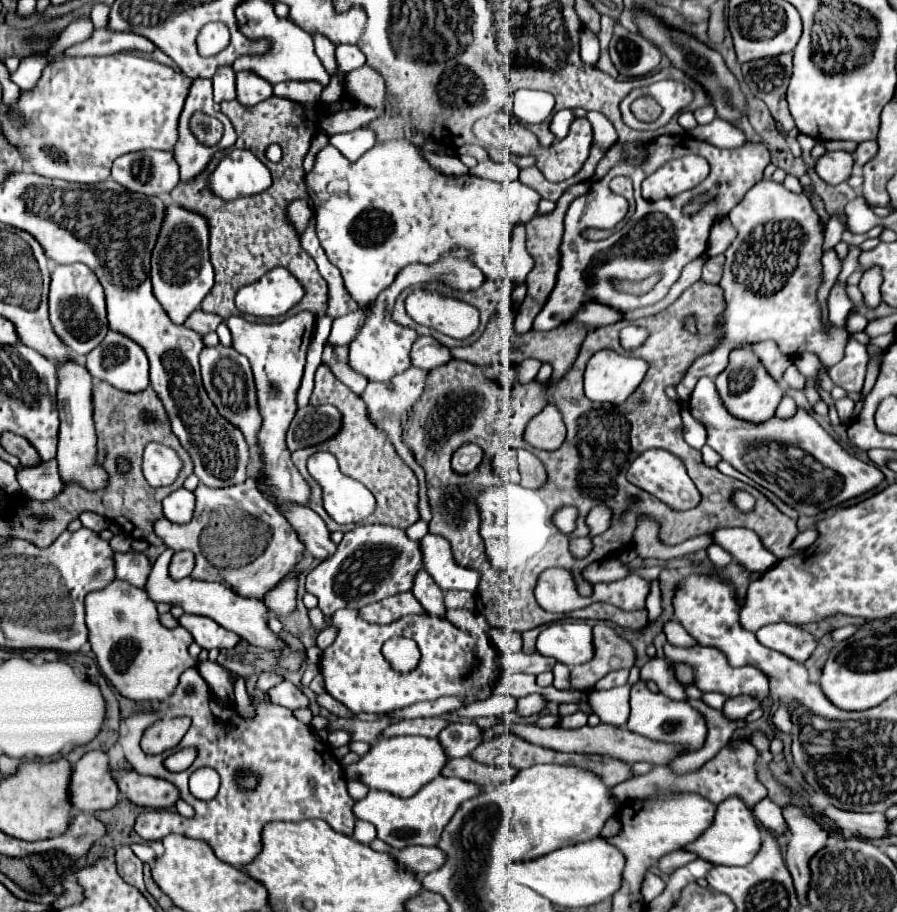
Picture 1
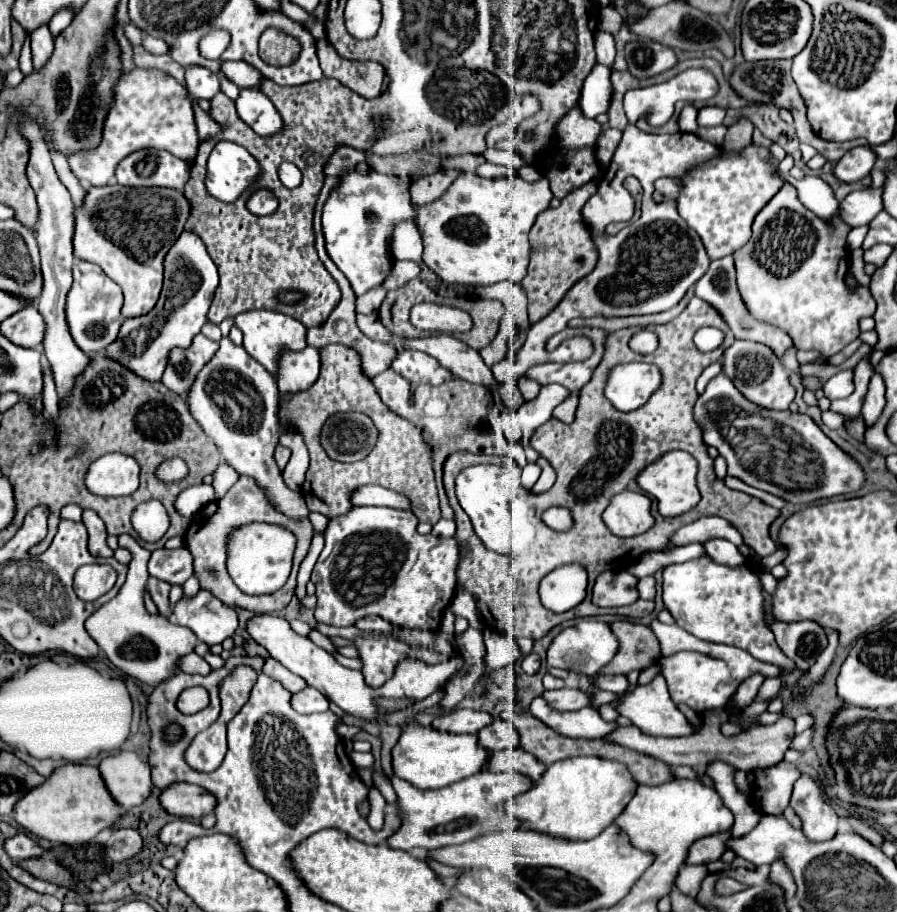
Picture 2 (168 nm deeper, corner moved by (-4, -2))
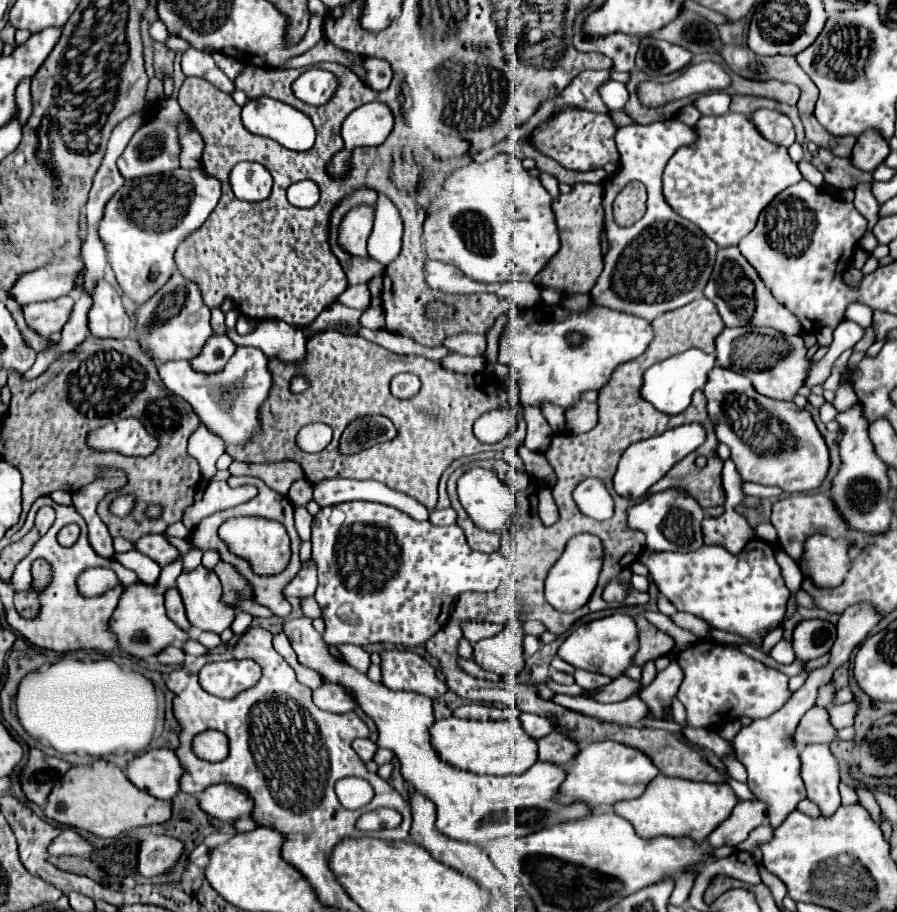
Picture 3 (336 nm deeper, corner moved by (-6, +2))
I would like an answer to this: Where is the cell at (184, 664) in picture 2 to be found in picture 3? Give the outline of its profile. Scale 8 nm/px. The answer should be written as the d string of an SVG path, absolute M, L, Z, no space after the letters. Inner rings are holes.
M170 646L158 654L158 662L162 664L182 664L186 660L186 652L178 646Z

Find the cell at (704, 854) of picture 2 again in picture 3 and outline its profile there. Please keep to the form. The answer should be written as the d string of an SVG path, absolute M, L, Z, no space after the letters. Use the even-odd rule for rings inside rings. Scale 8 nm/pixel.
M740 800L734 808L734 814L730 814L728 820L724 820L710 836L708 844L710 848L720 848L720 846L738 846L744 842L756 826L760 826L766 818L766 806L762 802L746 802Z

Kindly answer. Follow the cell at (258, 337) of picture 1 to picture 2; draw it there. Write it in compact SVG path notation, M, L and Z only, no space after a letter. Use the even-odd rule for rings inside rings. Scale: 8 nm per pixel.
M252 310L252 312L242 312L236 316L236 326L244 334L244 348L248 350L250 356L254 356L268 372L276 376L276 364L280 358L282 348L288 350L302 350L306 346L304 338L304 326L280 312L266 312L266 310Z

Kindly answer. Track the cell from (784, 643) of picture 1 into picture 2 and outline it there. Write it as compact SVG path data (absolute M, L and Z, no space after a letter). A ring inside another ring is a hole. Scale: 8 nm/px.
M776 622L772 624L778 648L794 660L796 668L808 670L828 646L826 632L816 622Z

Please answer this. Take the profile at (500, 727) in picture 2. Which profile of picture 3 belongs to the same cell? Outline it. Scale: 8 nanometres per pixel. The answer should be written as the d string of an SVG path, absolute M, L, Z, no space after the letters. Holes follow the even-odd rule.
M521 713L520 722L524 726L524 730L532 736L532 738L544 738L546 734L552 732L552 722L542 718L542 716L534 716L530 713Z

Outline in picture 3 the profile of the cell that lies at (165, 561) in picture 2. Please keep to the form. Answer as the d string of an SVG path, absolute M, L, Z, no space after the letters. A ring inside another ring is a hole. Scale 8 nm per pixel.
M154 534L154 536L144 536L142 540L138 540L136 548L146 554L148 558L152 558L158 566L168 566L172 562L176 562L180 558L180 552L176 546L172 546L166 536L162 534Z

